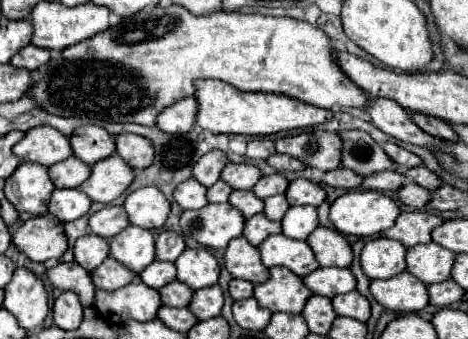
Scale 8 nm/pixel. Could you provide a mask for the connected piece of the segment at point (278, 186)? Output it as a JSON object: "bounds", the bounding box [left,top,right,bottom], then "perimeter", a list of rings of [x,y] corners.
{"bounds":[253,174,289,200],"perimeter":[[[281,174],[263,176],[263,178],[259,178],[259,182],[253,186],[253,192],[255,192],[257,198],[265,200],[265,198],[275,196],[275,194],[285,194],[287,184],[289,184],[289,182],[287,182]]]}

